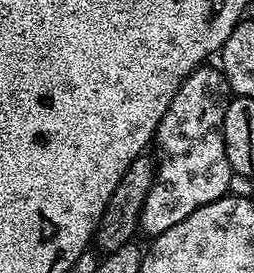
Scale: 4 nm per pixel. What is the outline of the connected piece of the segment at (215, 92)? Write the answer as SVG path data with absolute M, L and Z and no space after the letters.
M214 64L198 66L186 77L184 84L180 84L154 134L153 145L158 146L154 183L138 221L143 235L168 232L172 224L180 224L184 216L192 216L196 208L227 197L232 171L224 148L222 125L232 91L221 69L210 65Z

